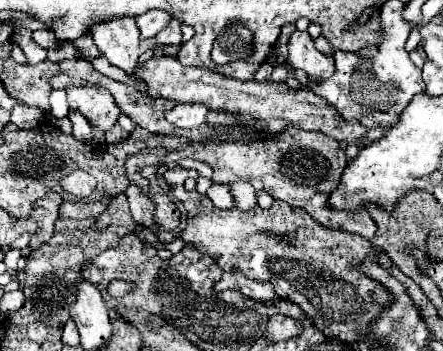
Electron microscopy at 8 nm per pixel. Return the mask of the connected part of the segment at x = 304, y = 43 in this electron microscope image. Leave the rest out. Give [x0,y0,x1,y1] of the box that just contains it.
[287,30,333,82]

